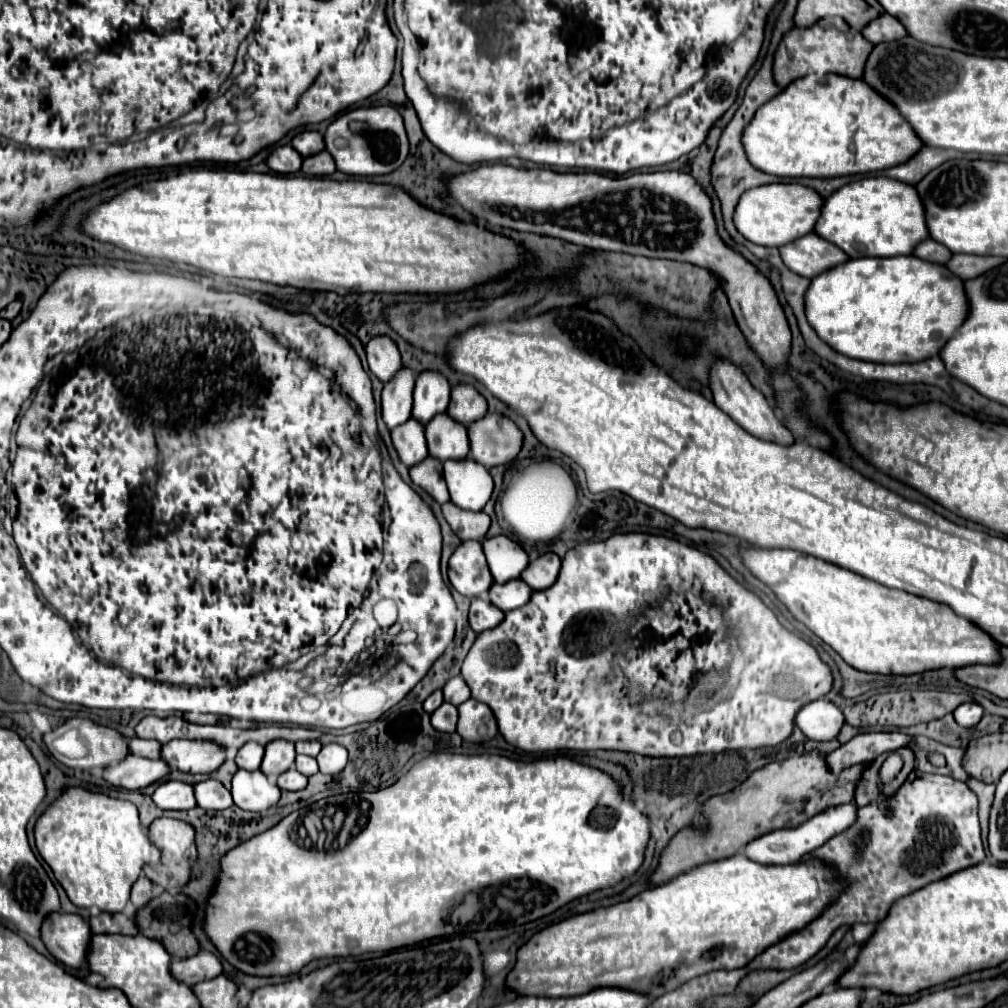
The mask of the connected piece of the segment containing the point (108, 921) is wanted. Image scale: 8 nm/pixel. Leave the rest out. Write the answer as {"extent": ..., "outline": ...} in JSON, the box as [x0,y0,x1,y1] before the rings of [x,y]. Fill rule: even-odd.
{"extent":[90,912,138,934],"outline":[[[100,912],[90,918],[92,934],[138,934],[138,928],[134,924],[134,916],[128,916],[124,912],[120,914],[108,914]]]}

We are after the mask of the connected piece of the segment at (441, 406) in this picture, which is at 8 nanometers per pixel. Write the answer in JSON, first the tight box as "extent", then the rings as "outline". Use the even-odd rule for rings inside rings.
{"extent":[412,370,450,424],"outline":[[[434,370],[420,372],[414,388],[414,410],[412,416],[422,424],[430,422],[436,414],[446,412],[450,402],[448,380]]]}

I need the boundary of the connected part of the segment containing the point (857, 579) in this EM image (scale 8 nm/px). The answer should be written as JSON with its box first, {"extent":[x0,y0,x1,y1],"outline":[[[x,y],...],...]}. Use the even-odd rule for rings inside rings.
{"extent":[742,550,1002,676],"outline":[[[742,550],[742,558],[750,572],[774,590],[778,600],[786,604],[786,608],[796,620],[806,624],[856,670],[910,676],[940,668],[994,664],[994,660],[998,660],[998,648],[1002,648],[1002,644],[994,644],[994,640],[990,640],[990,636],[986,636],[982,628],[966,624],[962,616],[954,616],[954,612],[946,608],[946,604],[934,604],[932,600],[922,600],[922,596],[910,596],[906,592],[880,586],[878,582],[862,578],[860,574],[842,570],[840,566],[822,562],[814,556],[800,554],[796,550]]]}

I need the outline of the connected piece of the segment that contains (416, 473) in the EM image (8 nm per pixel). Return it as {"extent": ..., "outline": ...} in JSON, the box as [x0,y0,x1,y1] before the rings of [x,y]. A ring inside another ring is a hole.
{"extent":[410,456,450,504],"outline":[[[428,456],[426,460],[422,460],[422,464],[414,464],[414,468],[410,468],[410,478],[440,504],[450,500],[446,482],[442,480],[442,460],[434,460],[434,456]]]}

